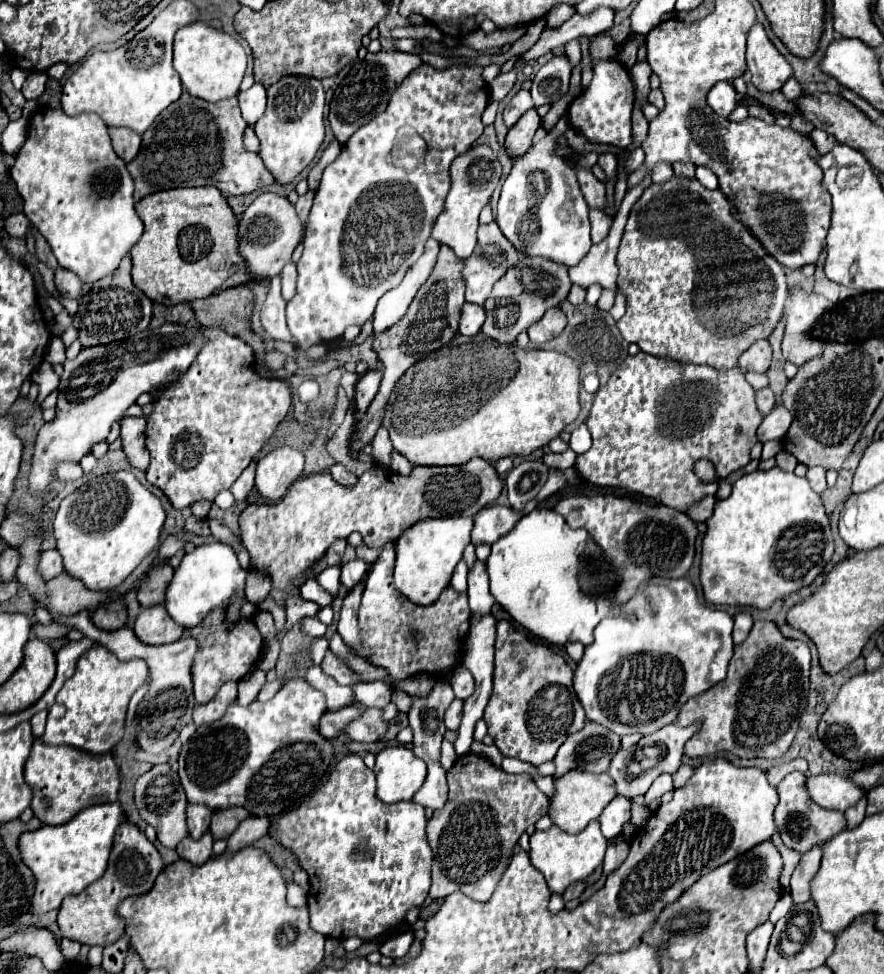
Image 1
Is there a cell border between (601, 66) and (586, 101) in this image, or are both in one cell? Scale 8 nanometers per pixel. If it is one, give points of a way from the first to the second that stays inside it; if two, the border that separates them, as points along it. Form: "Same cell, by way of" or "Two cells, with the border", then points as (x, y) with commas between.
Same cell, by way of (601, 84)

